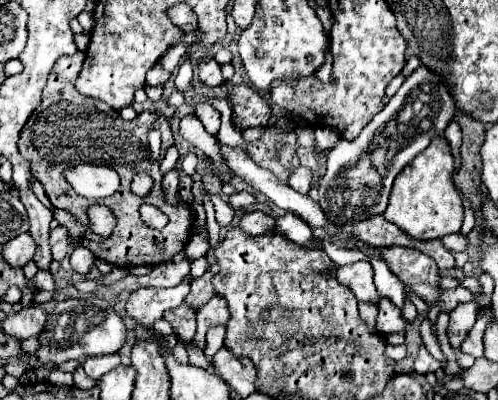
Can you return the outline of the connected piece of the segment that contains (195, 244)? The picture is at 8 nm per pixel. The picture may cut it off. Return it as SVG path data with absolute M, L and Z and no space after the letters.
M194 236L190 242L188 242L188 246L186 246L186 256L190 258L190 260L196 260L198 256L204 256L206 252L208 252L208 236Z

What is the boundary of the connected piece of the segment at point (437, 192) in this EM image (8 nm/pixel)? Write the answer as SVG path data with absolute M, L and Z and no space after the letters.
M436 136L430 142L430 146L402 170L402 176L394 180L394 188L390 192L384 218L396 224L402 232L406 232L414 240L434 240L458 232L462 226L464 212L460 194L452 182L452 172L454 162L450 146L442 136Z

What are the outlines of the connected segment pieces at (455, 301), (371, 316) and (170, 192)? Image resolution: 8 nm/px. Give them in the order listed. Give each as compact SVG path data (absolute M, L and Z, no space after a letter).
M462 285L457 286L454 289L444 290L438 302L432 305L428 312L428 318L432 323L432 330L436 334L436 320L440 312L451 312L460 303L466 303L473 300L473 293L463 287Z
M359 302L358 310L360 317L367 324L370 332L377 333L375 324L376 324L376 317L378 315L378 306L375 304Z
M170 170L164 180L162 180L162 190L164 190L164 196L166 196L166 202L168 204L174 204L178 206L178 172Z

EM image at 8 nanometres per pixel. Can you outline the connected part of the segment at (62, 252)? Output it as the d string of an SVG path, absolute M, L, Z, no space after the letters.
M58 226L50 232L50 246L52 246L52 256L54 260L62 260L68 253L69 243L68 228L66 226Z

